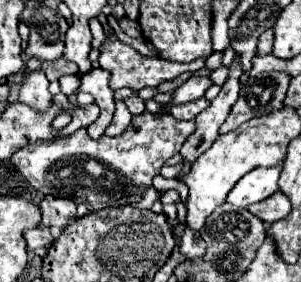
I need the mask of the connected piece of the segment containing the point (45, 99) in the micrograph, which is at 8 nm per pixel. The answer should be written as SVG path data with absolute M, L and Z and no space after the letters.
M33 70L23 78L19 100L23 100L23 104L27 104L31 108L43 110L51 104L51 94L49 94L47 86L49 86L49 80L47 80L45 72Z

